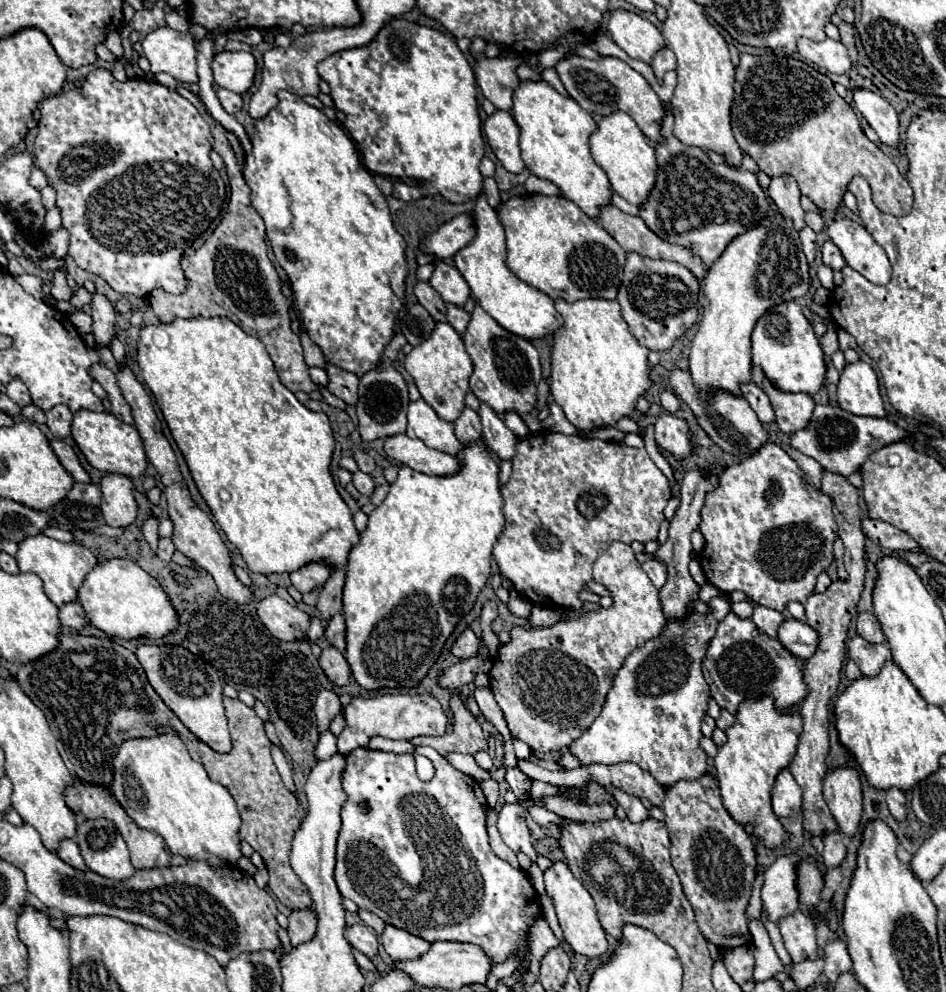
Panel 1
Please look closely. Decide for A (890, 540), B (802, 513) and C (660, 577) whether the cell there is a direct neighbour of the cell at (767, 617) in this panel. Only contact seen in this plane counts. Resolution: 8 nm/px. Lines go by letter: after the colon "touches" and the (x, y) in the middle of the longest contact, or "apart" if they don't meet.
A: apart
B: touches (771, 608)
C: apart

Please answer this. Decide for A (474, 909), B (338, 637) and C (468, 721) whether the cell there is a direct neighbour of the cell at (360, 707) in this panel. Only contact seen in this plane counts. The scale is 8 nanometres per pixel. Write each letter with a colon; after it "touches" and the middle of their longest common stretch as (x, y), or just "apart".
A: touches (356, 748)
B: apart
C: touches (430, 735)

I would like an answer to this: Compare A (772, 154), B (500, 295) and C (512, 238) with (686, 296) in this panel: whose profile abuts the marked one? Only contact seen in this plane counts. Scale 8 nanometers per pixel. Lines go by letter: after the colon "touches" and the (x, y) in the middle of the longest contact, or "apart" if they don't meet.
A: apart
B: apart
C: touches (622, 276)

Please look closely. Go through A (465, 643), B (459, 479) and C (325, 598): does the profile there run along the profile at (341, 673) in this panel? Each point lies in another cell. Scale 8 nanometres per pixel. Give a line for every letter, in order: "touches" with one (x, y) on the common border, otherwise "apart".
A: apart
B: touches (348, 664)
C: apart

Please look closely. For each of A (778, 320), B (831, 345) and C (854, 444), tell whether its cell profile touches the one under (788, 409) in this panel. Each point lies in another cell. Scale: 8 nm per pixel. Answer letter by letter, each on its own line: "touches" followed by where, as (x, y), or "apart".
A: touches (774, 385)
B: apart
C: touches (808, 423)

